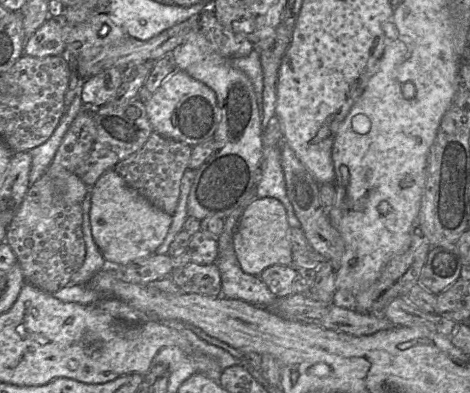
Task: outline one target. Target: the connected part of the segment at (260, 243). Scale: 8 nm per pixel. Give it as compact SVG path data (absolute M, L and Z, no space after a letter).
M272 197L254 199L240 218L233 236L233 247L243 272L259 276L273 265L293 266L289 240L290 225L283 204Z

